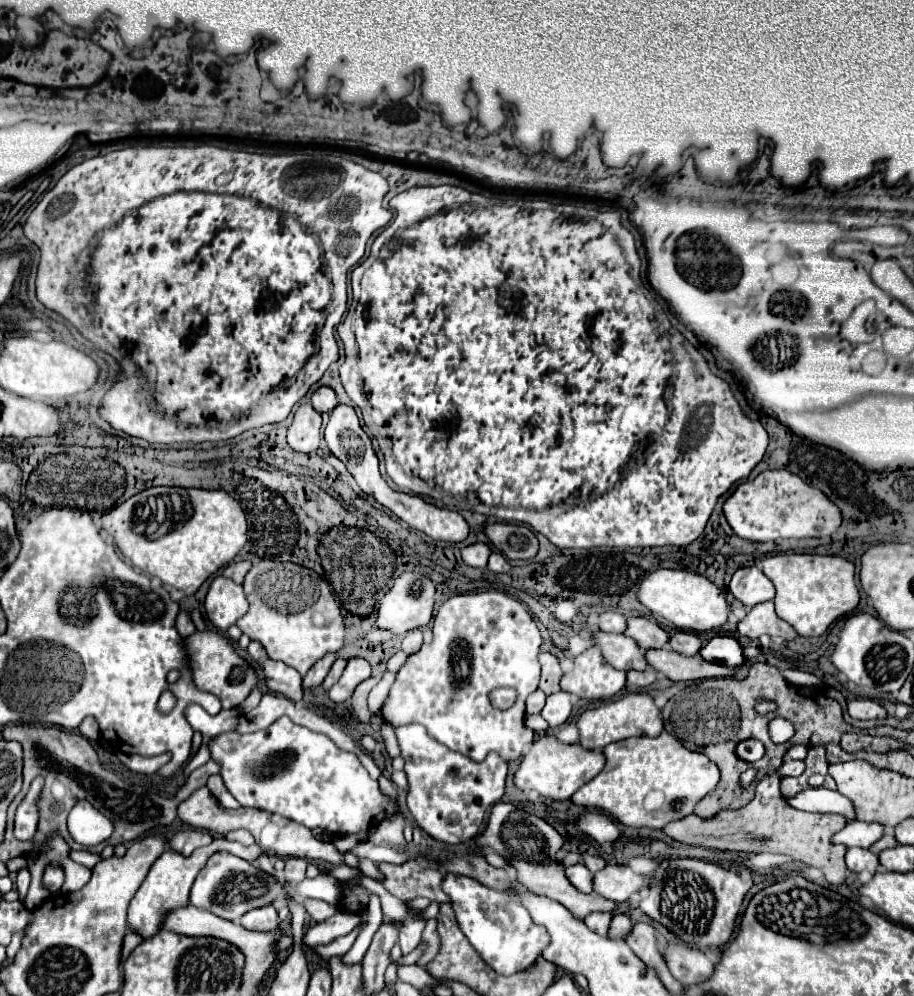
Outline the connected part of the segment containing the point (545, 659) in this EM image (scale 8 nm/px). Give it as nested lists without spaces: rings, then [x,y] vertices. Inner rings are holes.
[[[539,654],[539,662],[543,666],[541,670],[541,682],[539,682],[539,688],[545,692],[545,694],[555,694],[559,692],[559,680],[563,676],[563,670],[559,666],[559,660],[553,656],[553,654]]]

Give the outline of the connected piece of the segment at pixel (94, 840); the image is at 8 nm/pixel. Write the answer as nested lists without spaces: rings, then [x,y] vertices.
[[[87,800],[75,804],[69,812],[67,824],[73,840],[81,846],[97,846],[113,834],[111,820],[107,820],[107,816],[103,816],[93,804],[87,804]]]

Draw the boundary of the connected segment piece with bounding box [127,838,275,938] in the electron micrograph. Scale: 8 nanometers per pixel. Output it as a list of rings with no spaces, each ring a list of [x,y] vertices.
[[[215,838],[209,846],[203,846],[203,848],[197,848],[191,856],[183,856],[179,852],[171,852],[171,850],[165,850],[151,866],[145,882],[141,884],[141,888],[137,890],[137,894],[133,896],[131,904],[129,904],[129,916],[127,916],[127,922],[131,924],[133,930],[137,930],[141,936],[153,936],[157,930],[159,930],[159,924],[163,920],[163,916],[173,910],[173,908],[181,908],[181,906],[187,906],[189,904],[189,890],[191,890],[191,884],[195,880],[195,876],[199,874],[199,870],[205,866],[207,858],[213,854],[213,852],[219,852],[219,850],[227,850],[227,852],[235,852],[237,856],[249,860],[255,864],[255,858],[259,854],[269,854],[269,856],[275,856],[275,852],[267,852],[267,850],[261,850],[257,844],[253,846],[243,846],[239,842],[229,842],[227,838]]]

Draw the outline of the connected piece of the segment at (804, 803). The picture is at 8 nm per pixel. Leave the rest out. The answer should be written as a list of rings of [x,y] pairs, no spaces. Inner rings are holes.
[[[807,788],[793,798],[785,798],[789,806],[805,812],[833,812],[841,814],[847,822],[856,820],[855,806],[843,794],[827,790],[827,788]]]

